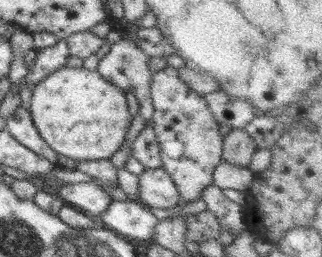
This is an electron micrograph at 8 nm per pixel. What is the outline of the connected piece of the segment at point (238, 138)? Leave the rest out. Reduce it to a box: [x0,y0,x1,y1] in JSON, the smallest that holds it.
[221,129,256,168]

